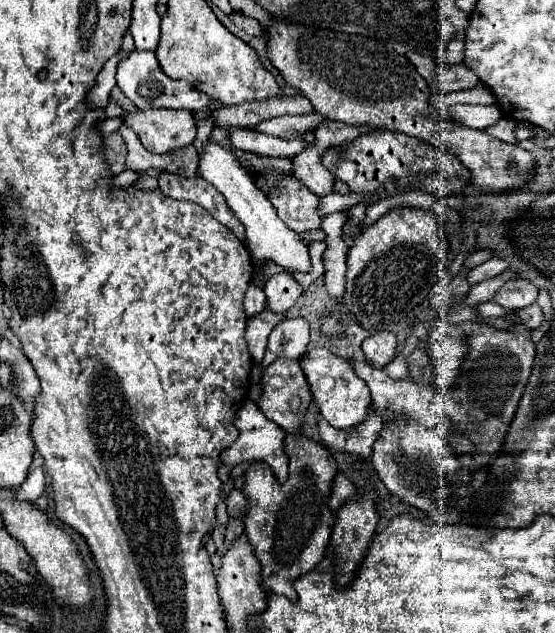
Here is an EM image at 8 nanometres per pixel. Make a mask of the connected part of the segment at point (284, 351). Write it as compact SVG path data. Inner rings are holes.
M285 319L269 335L267 351L260 363L261 371L275 359L299 359L309 343L309 323L305 319Z

